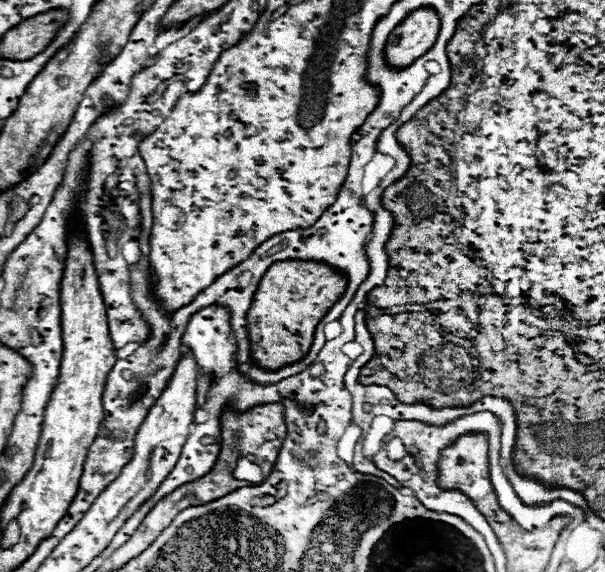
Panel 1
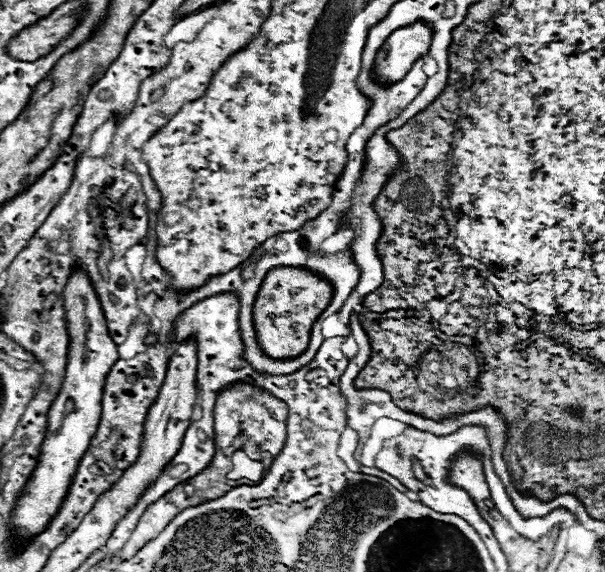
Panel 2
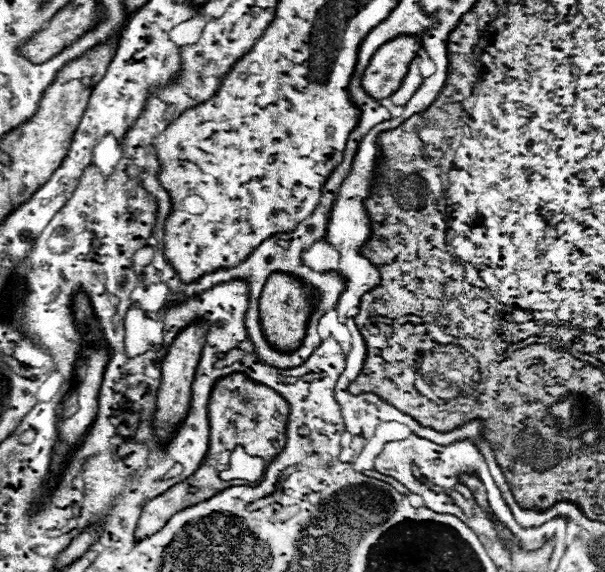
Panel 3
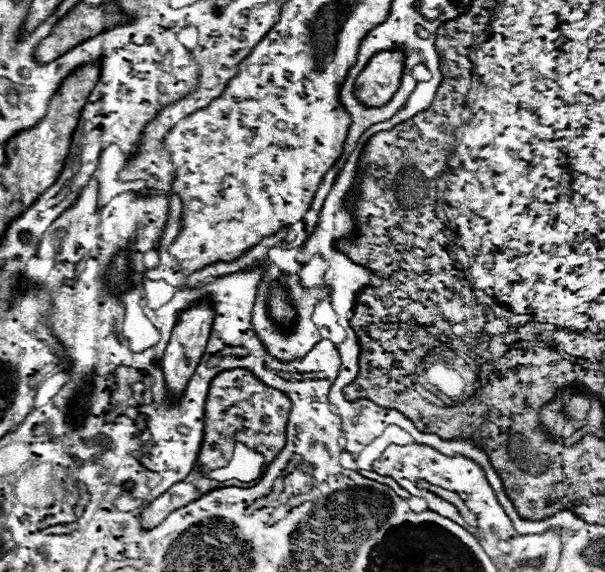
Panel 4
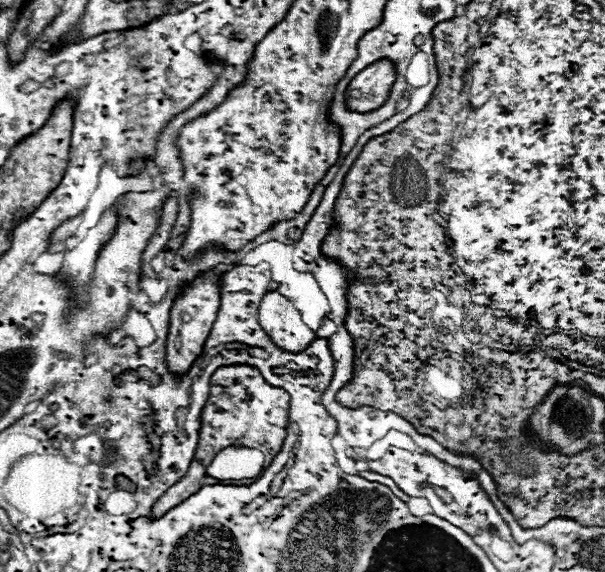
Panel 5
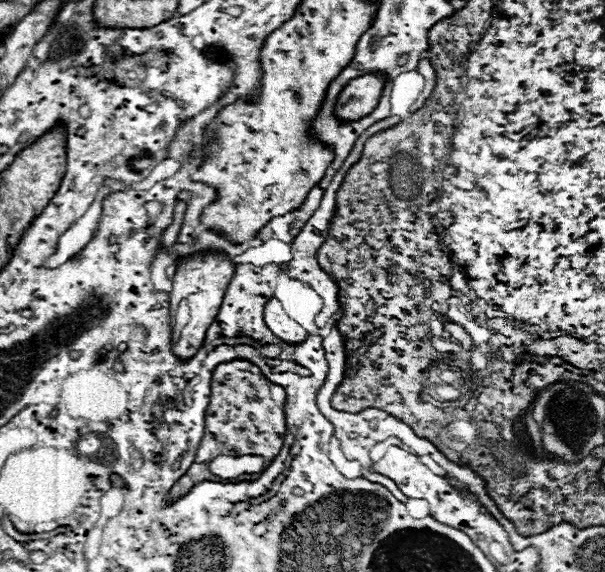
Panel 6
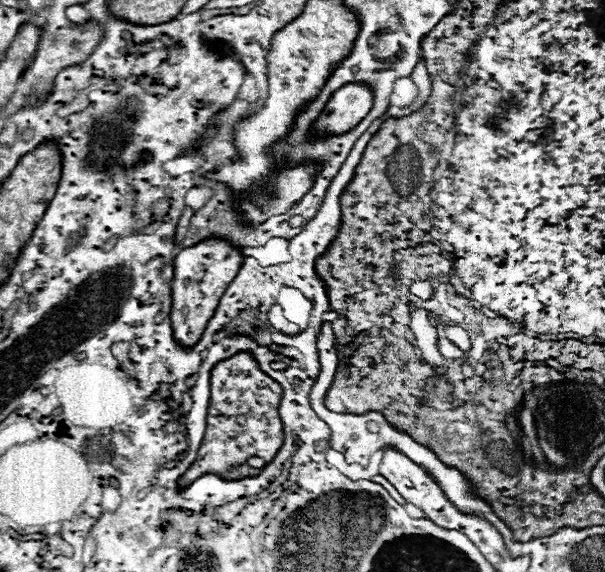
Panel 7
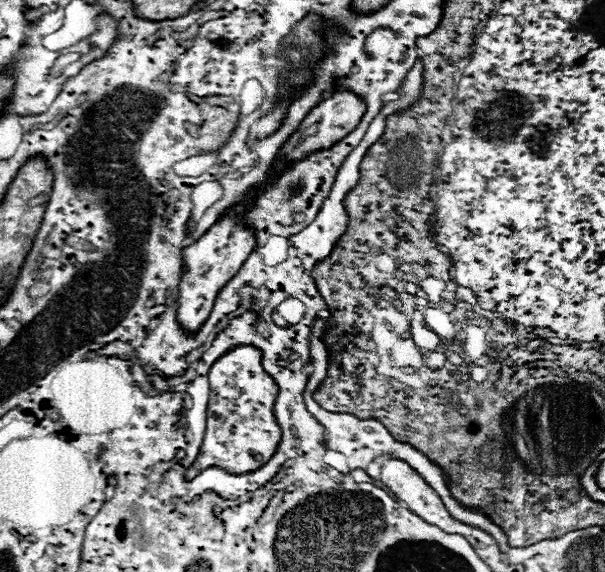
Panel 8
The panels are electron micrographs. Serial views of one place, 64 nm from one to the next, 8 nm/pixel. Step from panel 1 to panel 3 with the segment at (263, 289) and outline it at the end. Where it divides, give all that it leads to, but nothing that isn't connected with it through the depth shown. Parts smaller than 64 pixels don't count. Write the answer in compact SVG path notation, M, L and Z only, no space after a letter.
M274 272L268 278L268 282L264 284L262 296L260 296L260 320L262 320L262 328L264 328L270 344L274 344L280 350L298 348L304 338L304 330L306 330L310 312L312 312L312 302L308 298L308 294L304 294L298 280L294 280L292 276L286 276L286 274L278 274L278 272Z

